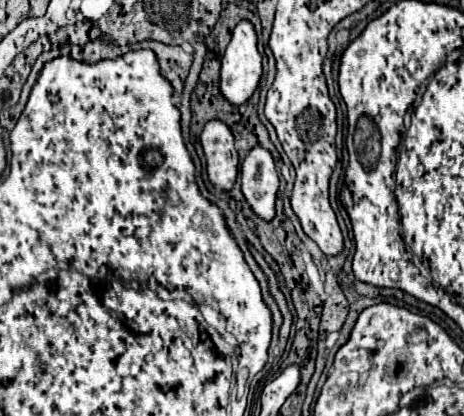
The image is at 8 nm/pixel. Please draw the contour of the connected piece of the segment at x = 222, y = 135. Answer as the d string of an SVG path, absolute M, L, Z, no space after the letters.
M208 121L200 143L206 155L208 181L220 191L230 191L238 177L238 153L230 129L222 121Z

